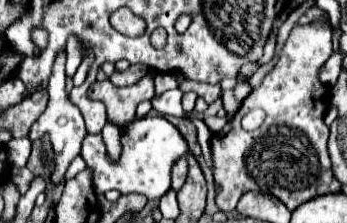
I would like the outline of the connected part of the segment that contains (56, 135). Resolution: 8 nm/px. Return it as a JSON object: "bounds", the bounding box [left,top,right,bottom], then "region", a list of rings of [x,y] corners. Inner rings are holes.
{"bounds":[28,53,86,183],"region":[[[59,53],[55,59],[54,71],[52,71],[52,77],[50,77],[50,83],[48,83],[48,105],[44,109],[44,113],[40,115],[40,119],[34,122],[34,127],[30,128],[28,137],[31,142],[37,139],[37,131],[45,131],[50,135],[50,141],[52,141],[52,147],[54,147],[54,171],[50,175],[52,183],[58,183],[70,161],[78,155],[80,151],[80,145],[82,145],[82,139],[86,137],[86,127],[84,127],[84,119],[82,119],[82,113],[80,109],[70,101],[68,93],[66,93],[66,73],[65,73],[66,53]]]}

